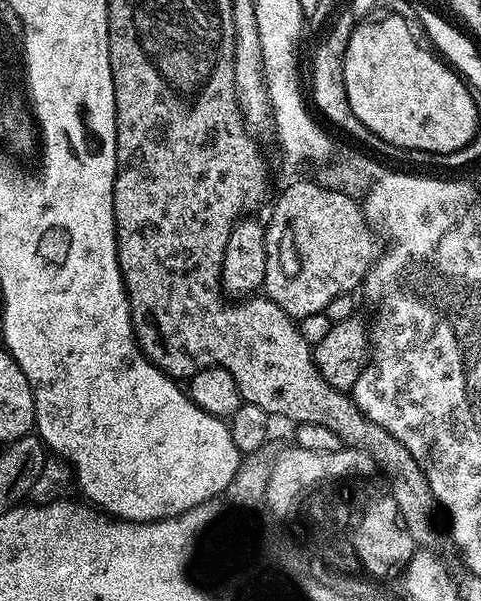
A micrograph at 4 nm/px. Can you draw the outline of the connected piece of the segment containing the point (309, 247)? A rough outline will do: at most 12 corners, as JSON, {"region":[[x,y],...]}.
{"region":[[289,183],[263,290],[290,318],[364,285],[375,234],[350,193]]}

